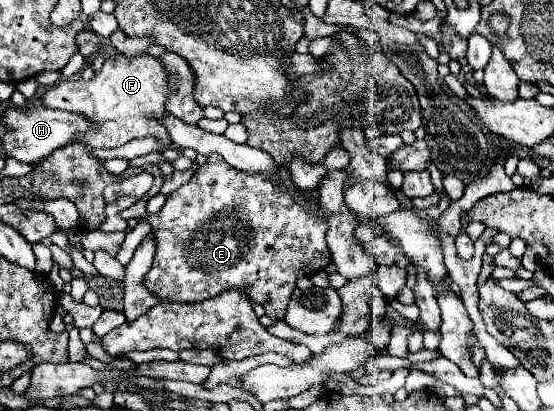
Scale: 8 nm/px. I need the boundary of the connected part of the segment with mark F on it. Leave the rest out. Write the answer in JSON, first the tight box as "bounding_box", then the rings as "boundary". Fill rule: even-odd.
{"bounding_box":[40,55,172,149],"boundary":[[[112,55],[104,61],[100,73],[96,73],[90,81],[84,79],[64,79],[54,87],[48,87],[40,97],[40,103],[50,109],[64,109],[82,115],[84,119],[94,123],[94,129],[88,133],[80,133],[78,141],[88,143],[94,149],[110,149],[122,147],[124,143],[138,137],[158,137],[166,145],[172,145],[166,129],[156,121],[164,115],[164,101],[168,95],[168,75],[162,63],[150,55],[126,57]]]}

